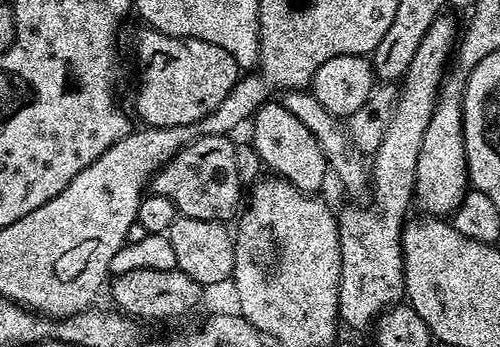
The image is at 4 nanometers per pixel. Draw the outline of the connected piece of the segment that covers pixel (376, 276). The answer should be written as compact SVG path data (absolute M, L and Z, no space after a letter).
M439 16L434 19L434 23L428 32L424 32L424 40L420 40L420 48L416 48L416 56L412 56L412 64L408 64L408 72L405 78L401 79L400 89L398 91L398 102L394 105L394 115L388 124L388 128L384 132L384 140L380 144L380 148L372 155L372 165L368 170L368 178L372 183L372 190L374 186L374 202L378 206L350 206L343 214L337 215L338 219L338 235L340 236L340 256L342 257L342 271L340 272L340 300L338 301L338 316L343 327L351 326L354 330L362 330L373 327L374 323L378 321L379 314L390 309L391 306L399 305L406 296L406 281L402 279L402 227L408 221L410 206L412 210L412 203L415 201L414 185L416 184L416 160L420 156L420 144L424 140L424 128L428 128L428 120L434 111L434 104L438 101L440 87L444 81L444 75L448 70L448 63L451 61L452 55L456 50L456 39L459 37L460 30L454 27L454 22L447 16Z

